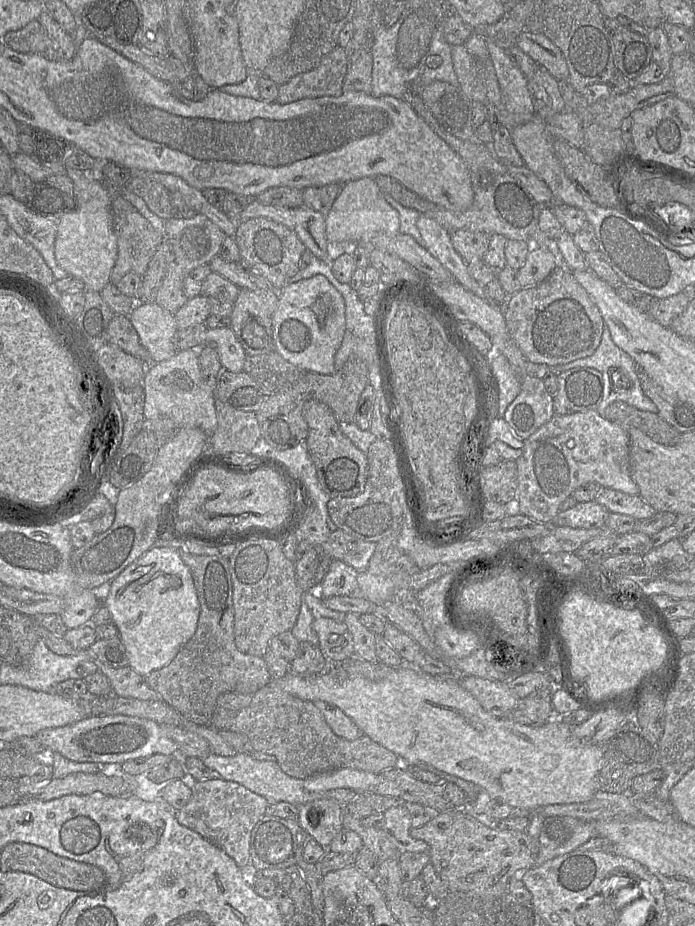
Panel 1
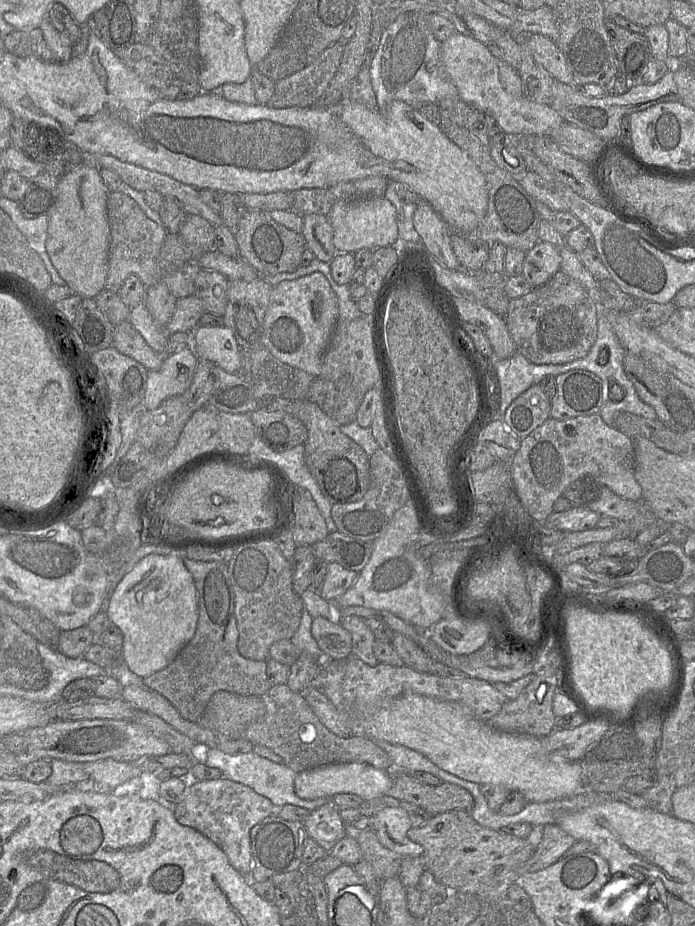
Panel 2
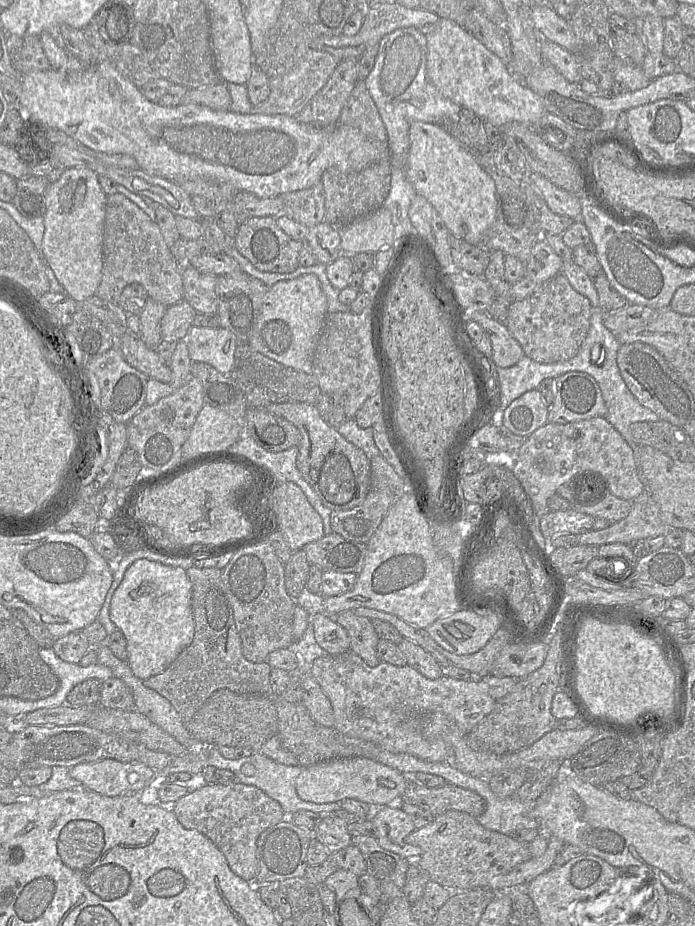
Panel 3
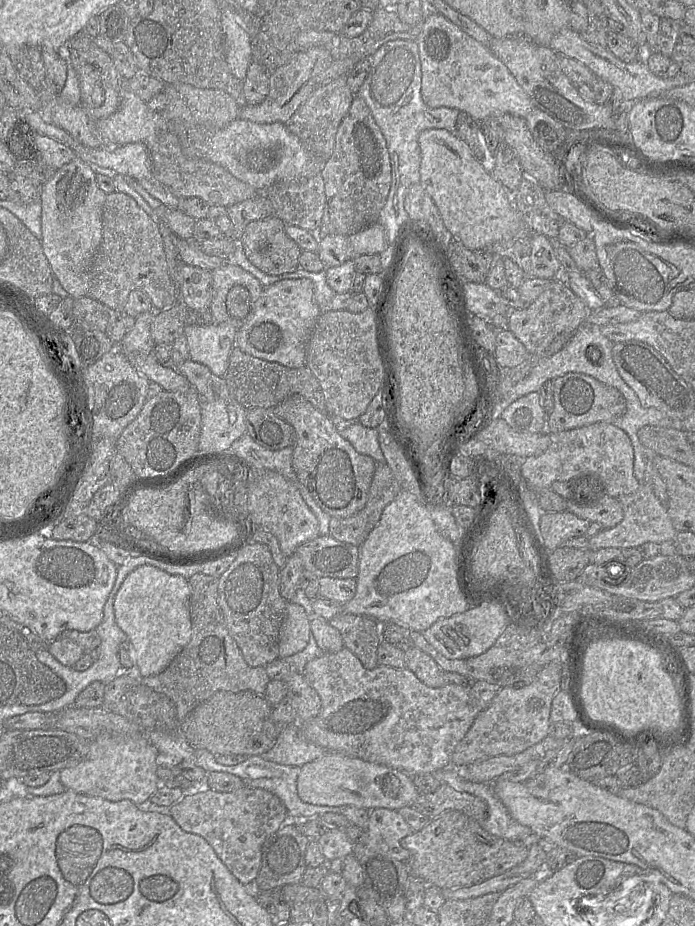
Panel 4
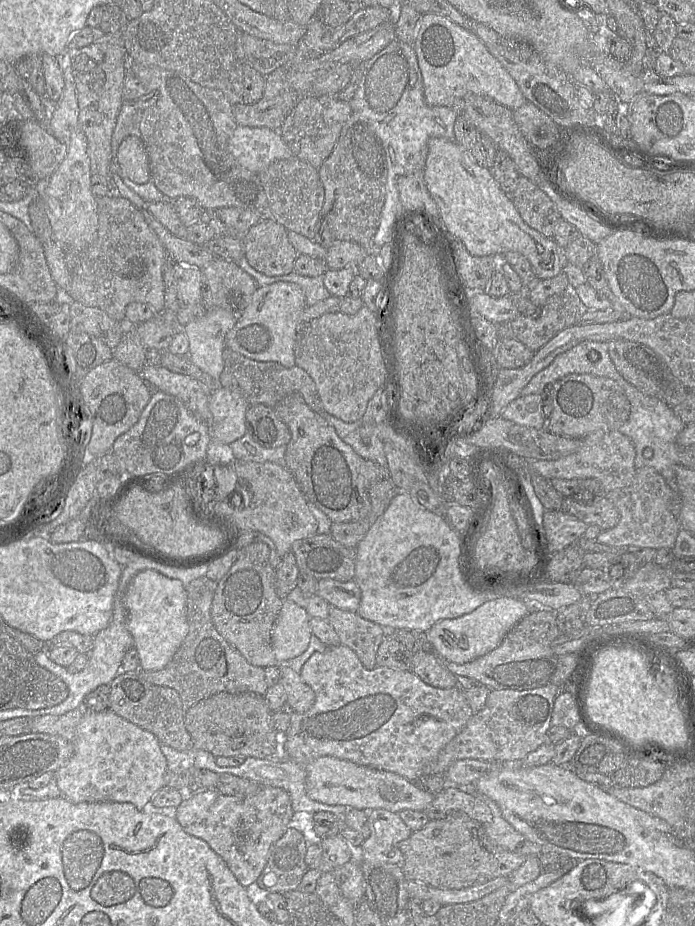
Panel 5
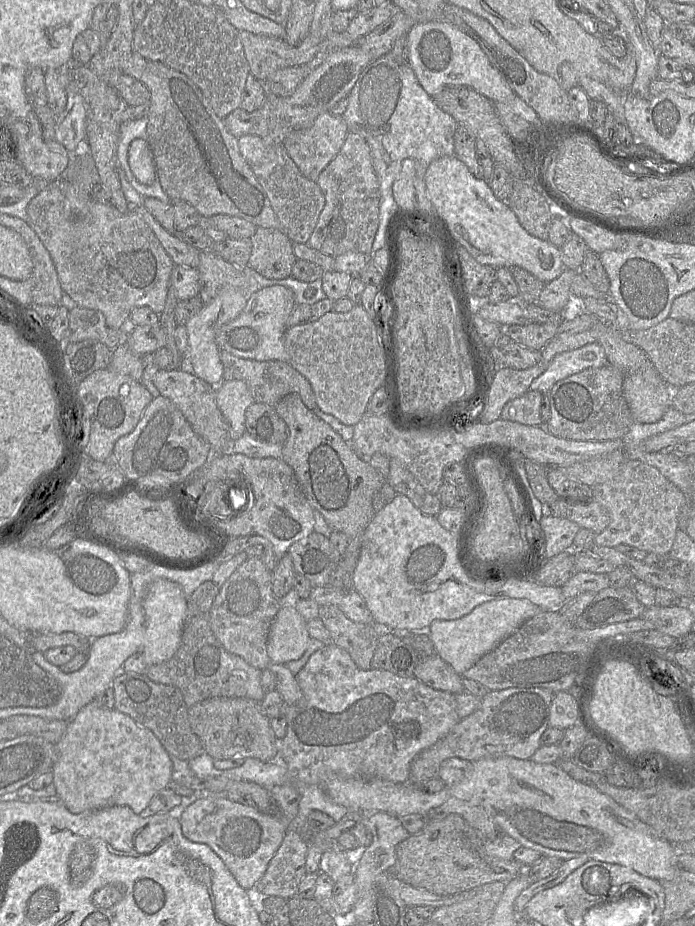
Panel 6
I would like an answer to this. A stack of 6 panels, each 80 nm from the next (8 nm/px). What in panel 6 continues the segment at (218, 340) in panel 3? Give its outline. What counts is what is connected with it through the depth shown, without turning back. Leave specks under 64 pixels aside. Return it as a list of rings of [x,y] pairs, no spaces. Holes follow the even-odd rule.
[[[232,286],[224,287],[185,325],[188,333],[186,364],[197,377],[212,386],[217,386],[223,381],[223,364],[220,359],[220,349],[216,343],[216,335],[222,326],[234,320],[242,312],[246,303],[247,299],[242,290]]]

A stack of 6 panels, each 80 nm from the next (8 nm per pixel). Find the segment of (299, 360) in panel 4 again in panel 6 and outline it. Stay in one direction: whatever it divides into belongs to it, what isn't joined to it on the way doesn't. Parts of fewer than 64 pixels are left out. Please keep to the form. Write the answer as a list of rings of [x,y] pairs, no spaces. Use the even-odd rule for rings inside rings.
[[[285,286],[258,289],[249,297],[242,312],[218,331],[216,343],[219,349],[243,359],[289,363],[289,354],[285,348],[286,321],[295,305],[293,292]]]

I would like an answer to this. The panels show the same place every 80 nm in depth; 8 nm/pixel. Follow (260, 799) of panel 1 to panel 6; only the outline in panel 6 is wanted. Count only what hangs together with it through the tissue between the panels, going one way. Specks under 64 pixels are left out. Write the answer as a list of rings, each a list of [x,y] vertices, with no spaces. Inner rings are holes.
[[[293,784],[277,785],[269,792],[274,801],[275,813],[263,813],[254,807],[234,802],[226,794],[208,794],[201,791],[202,796],[191,803],[179,814],[183,835],[192,842],[207,844],[223,860],[227,868],[235,877],[238,884],[248,892],[254,892],[255,886],[265,873],[267,866],[281,845],[291,822],[298,815],[300,793]]]

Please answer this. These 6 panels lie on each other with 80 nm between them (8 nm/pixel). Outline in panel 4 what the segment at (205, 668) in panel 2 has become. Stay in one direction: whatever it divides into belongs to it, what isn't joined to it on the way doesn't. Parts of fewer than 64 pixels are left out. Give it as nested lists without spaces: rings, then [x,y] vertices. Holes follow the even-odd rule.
[[[196,573],[188,579],[190,588],[190,618],[192,624],[191,639],[163,672],[140,678],[144,685],[156,692],[165,694],[174,702],[179,722],[199,704],[218,691],[250,691],[264,695],[270,681],[264,666],[251,667],[245,662],[235,640],[230,636],[218,605],[218,581],[219,578],[204,573]]]

